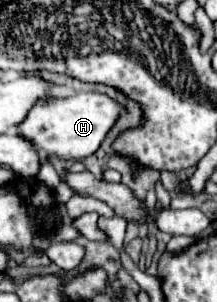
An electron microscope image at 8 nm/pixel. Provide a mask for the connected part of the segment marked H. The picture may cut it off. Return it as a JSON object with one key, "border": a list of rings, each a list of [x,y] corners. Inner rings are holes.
{"border":[[[79,92],[73,96],[39,100],[39,104],[35,104],[35,108],[31,108],[31,112],[27,114],[27,120],[19,124],[19,132],[51,158],[81,160],[97,152],[107,132],[113,128],[113,124],[119,120],[123,112],[125,106],[109,98],[107,94]]]}

